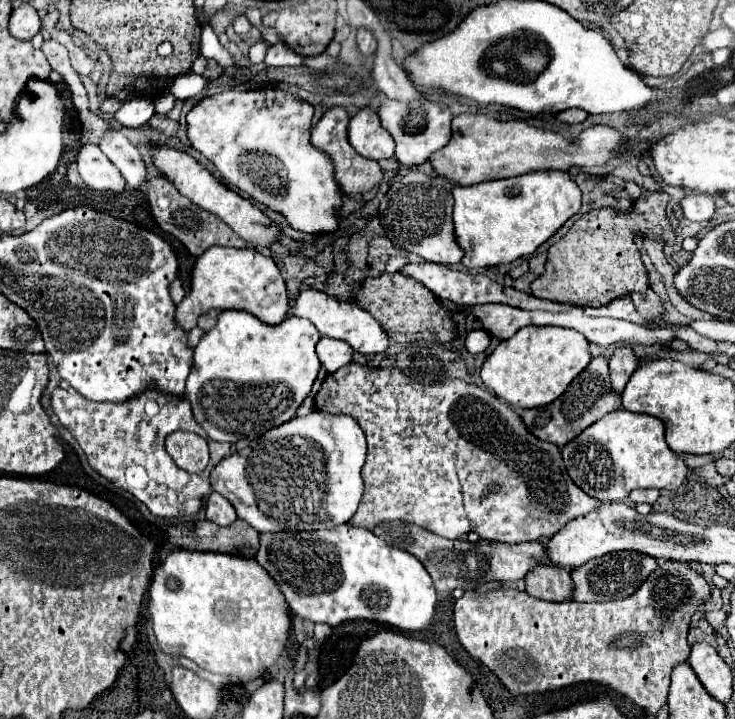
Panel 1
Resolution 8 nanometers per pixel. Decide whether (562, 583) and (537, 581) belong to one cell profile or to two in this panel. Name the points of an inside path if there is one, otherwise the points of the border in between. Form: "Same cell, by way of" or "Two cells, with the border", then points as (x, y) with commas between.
Same cell, by way of (550, 574)

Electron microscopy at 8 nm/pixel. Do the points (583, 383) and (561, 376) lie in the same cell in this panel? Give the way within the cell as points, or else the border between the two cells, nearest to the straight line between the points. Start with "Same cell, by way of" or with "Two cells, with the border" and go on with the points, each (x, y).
Two cells, with the border (520, 412), (532, 408), (541, 408), (557, 400), (569, 388), (572, 380), (588, 367), (593, 358)

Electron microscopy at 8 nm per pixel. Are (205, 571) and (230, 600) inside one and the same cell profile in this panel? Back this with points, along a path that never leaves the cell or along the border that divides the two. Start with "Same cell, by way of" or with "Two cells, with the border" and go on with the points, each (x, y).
Same cell, by way of (214, 571), (228, 583)

